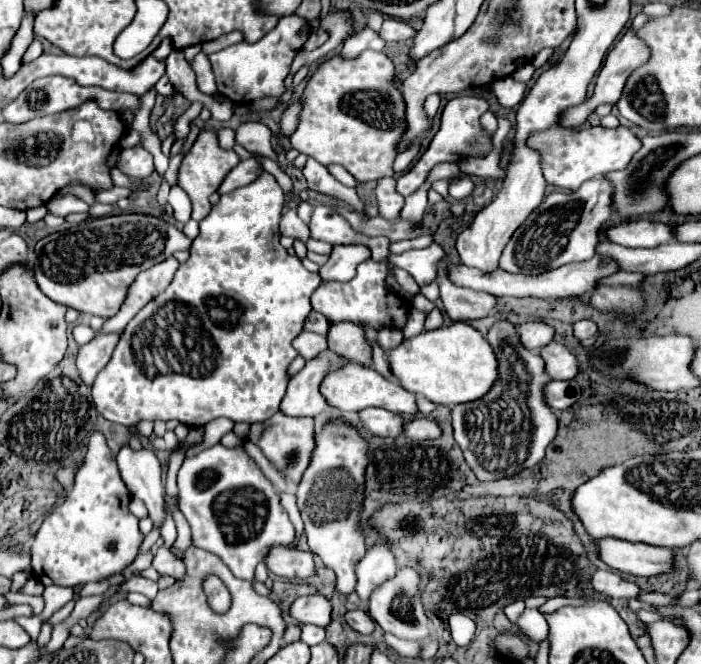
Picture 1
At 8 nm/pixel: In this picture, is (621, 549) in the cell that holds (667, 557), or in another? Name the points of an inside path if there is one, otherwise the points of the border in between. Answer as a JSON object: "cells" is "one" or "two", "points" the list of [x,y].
{"cells":"one","points":[[644,555]]}

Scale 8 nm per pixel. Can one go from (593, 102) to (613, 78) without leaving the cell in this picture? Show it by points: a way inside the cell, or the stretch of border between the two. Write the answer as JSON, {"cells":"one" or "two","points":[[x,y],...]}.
{"cells":"one","points":[[608,92]]}

